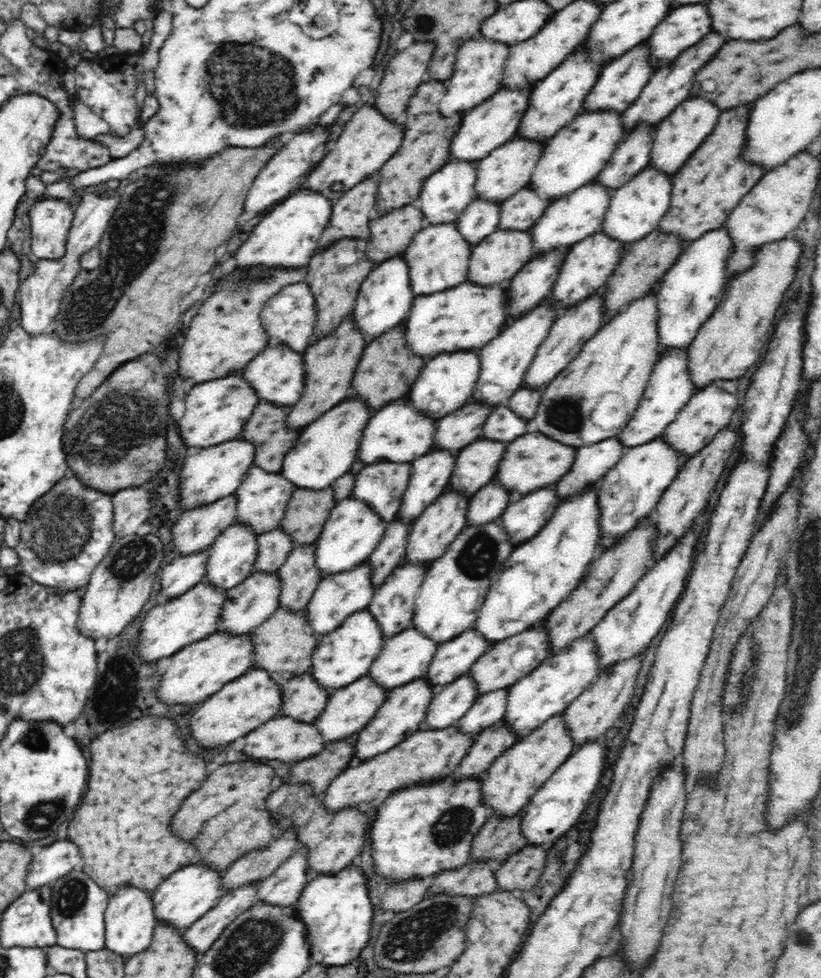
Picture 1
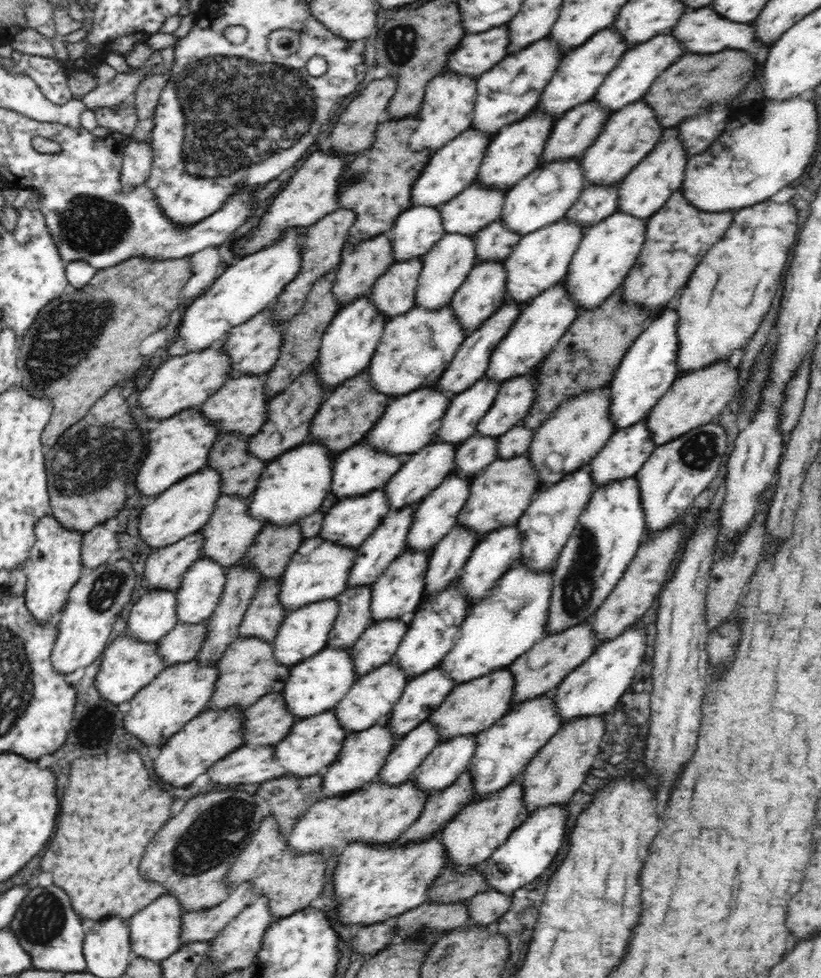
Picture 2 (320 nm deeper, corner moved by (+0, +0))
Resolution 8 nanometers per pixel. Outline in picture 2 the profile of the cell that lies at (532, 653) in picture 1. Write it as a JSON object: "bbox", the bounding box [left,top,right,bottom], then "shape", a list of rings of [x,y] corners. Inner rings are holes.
{"bbox":[427,667,514,741],"shape":[[[509,667],[494,670],[486,676],[458,684],[427,720],[434,725],[440,741],[450,740],[450,738],[460,735],[464,736],[464,734],[478,735],[490,728],[494,722],[502,719],[510,710],[514,685],[514,677],[509,671]]]}

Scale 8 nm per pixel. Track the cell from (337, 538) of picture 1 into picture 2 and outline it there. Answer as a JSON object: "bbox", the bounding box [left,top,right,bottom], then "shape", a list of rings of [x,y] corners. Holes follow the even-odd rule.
{"bbox":[278,536,357,612],"shape":[[[319,536],[308,538],[296,549],[285,572],[280,576],[282,586],[278,593],[280,605],[286,612],[296,611],[314,602],[335,599],[348,586],[348,574],[352,570],[354,559],[357,557],[356,548],[348,548],[332,544]]]}

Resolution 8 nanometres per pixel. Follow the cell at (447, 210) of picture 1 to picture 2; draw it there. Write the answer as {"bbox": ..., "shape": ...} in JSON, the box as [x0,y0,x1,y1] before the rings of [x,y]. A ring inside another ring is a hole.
{"bbox":[389,206,446,261],"shape":[[[411,206],[389,232],[396,261],[425,255],[446,234],[439,207]]]}

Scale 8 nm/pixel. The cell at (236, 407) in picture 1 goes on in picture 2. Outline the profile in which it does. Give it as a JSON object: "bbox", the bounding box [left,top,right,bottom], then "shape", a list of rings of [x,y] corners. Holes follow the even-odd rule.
{"bbox":[134,407,220,501],"shape":[[[200,407],[186,408],[170,418],[161,420],[158,428],[152,430],[148,436],[146,456],[143,457],[143,462],[136,471],[137,477],[134,478],[136,488],[149,501],[176,482],[180,482],[182,478],[205,469],[208,453],[220,435],[218,432],[220,430],[217,430],[217,426],[202,416]]]}

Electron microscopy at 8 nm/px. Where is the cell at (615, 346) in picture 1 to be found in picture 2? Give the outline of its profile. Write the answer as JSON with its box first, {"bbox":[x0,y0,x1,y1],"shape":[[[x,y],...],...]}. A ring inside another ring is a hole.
{"bbox":[528,384,616,490],"shape":[[[610,384],[603,388],[578,392],[570,400],[562,402],[556,412],[534,430],[528,457],[534,465],[539,482],[542,482],[540,490],[560,482],[570,472],[587,467],[616,432],[609,415],[609,386]]]}

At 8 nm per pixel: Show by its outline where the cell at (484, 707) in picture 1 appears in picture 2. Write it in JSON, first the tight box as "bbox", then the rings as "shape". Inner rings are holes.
{"bbox":[414,734,477,796],"shape":[[[476,734],[440,741],[414,773],[415,785],[429,796],[448,786],[467,770],[477,745]]]}

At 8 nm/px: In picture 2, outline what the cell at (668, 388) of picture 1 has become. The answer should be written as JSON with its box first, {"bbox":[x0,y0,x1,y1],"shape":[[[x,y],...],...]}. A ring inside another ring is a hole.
{"bbox":[587,419,655,488],"shape":[[[647,419],[637,422],[628,428],[616,431],[611,435],[606,446],[589,462],[587,469],[591,471],[595,488],[606,486],[616,480],[632,478],[644,466],[647,458],[655,449],[655,444],[651,440],[651,432],[647,427]]]}

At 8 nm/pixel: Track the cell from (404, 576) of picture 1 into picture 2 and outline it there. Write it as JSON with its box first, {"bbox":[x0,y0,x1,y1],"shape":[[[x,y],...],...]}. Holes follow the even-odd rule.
{"bbox":[349,618,408,678],"shape":[[[408,618],[374,620],[349,651],[358,678],[391,662],[407,630]]]}

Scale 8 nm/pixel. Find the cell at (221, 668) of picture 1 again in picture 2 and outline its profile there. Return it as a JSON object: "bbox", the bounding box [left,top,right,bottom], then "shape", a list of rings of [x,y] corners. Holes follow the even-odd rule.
{"bbox":[124,659,218,746],"shape":[[[195,659],[166,667],[150,684],[131,698],[124,716],[124,728],[128,734],[140,738],[146,746],[160,744],[184,728],[187,722],[197,718],[207,709],[218,680],[217,663],[204,666]]]}

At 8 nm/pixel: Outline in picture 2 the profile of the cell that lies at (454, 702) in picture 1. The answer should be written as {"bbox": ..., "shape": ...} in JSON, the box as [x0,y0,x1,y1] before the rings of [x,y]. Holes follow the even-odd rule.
{"bbox":[377,720,440,786],"shape":[[[426,720],[398,740],[377,774],[381,784],[396,786],[414,776],[422,761],[440,742],[434,725]]]}

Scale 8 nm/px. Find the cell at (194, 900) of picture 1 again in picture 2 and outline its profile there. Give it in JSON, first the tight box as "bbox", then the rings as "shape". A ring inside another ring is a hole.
{"bbox":[128,894,184,962],"shape":[[[162,894],[160,898],[150,902],[146,908],[139,910],[128,920],[130,948],[134,956],[141,956],[154,962],[161,962],[174,954],[181,946],[181,916],[184,913],[177,898]]]}

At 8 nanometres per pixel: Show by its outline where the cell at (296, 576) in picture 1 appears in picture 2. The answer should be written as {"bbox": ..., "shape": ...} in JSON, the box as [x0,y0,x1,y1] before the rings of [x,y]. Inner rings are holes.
{"bbox":[239,577,287,642],"shape":[[[280,577],[261,582],[240,623],[239,637],[256,637],[266,642],[272,642],[276,638],[278,629],[287,616],[286,609],[278,601],[280,586]]]}

